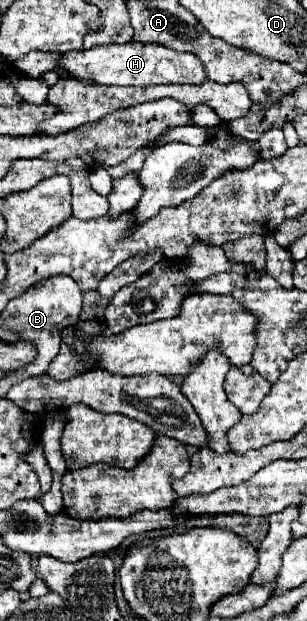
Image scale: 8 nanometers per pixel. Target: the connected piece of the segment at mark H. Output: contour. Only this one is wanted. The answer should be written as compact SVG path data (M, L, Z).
M112 43L112 45L98 45L88 51L70 51L62 55L60 65L76 79L90 79L100 85L160 85L160 83L190 83L198 85L206 81L206 71L202 61L190 53L170 51L162 45L148 45L148 43Z

